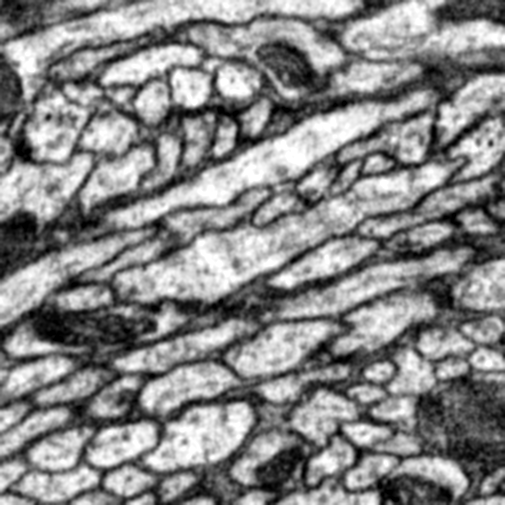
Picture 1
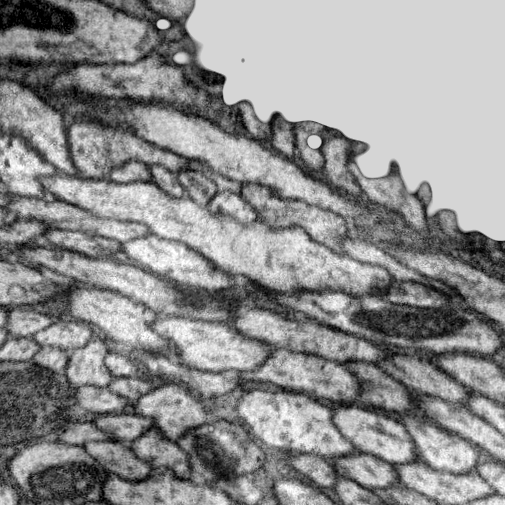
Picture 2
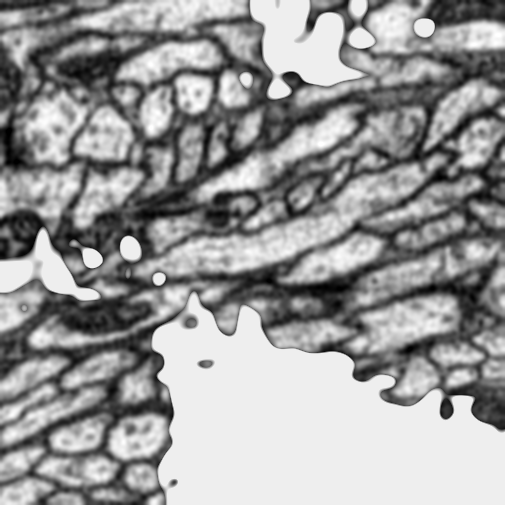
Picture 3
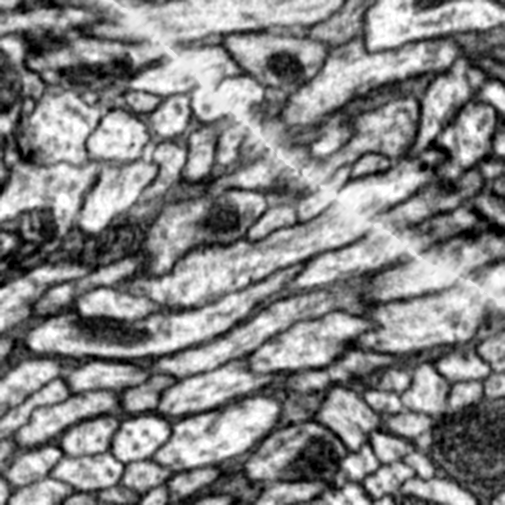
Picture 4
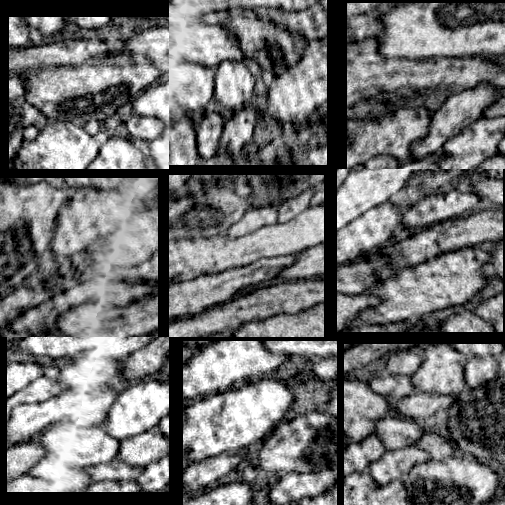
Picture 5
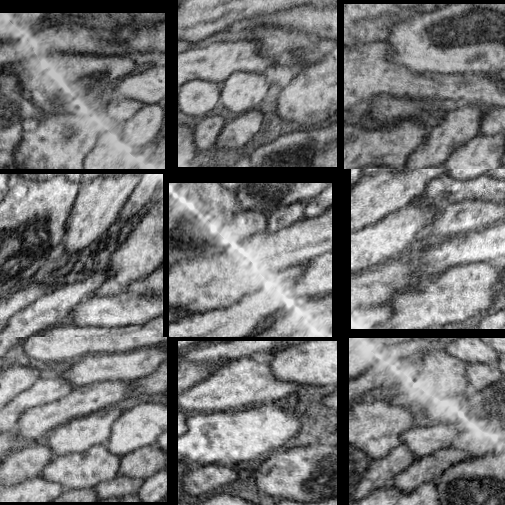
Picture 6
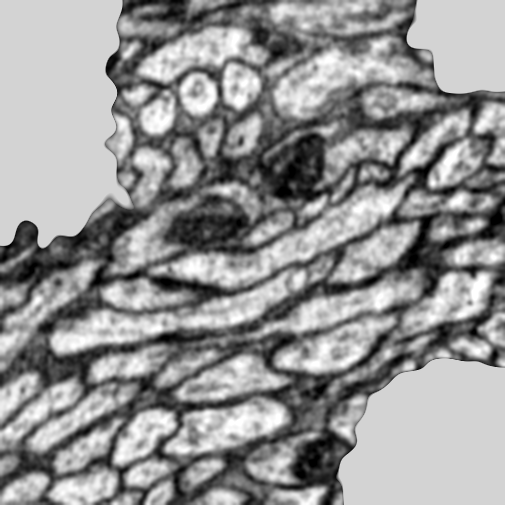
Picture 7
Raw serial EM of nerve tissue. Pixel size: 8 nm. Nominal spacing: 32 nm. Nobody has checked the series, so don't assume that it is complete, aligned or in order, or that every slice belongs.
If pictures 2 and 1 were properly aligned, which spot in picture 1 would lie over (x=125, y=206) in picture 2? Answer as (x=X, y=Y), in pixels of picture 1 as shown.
(x=383, y=198)

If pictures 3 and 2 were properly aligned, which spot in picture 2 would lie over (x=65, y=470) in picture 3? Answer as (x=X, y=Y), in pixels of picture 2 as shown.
(x=454, y=486)

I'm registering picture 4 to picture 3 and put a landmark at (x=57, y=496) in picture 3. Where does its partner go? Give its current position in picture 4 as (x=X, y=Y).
(x=68, y=501)

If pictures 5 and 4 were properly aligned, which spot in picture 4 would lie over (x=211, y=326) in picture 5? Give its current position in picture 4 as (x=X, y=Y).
(x=231, y=351)

